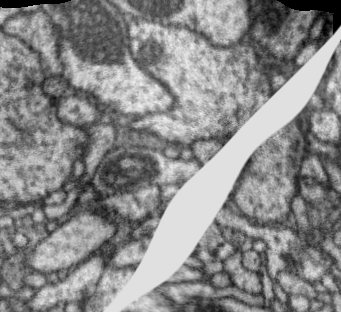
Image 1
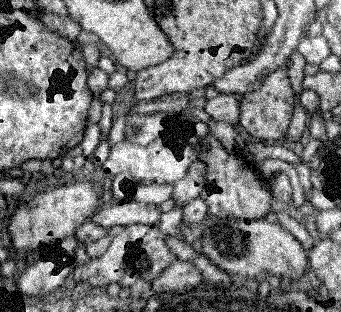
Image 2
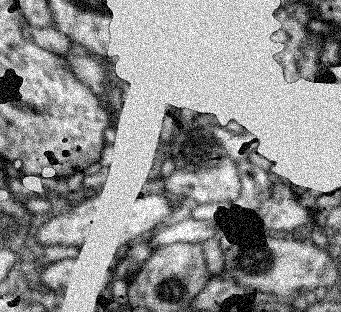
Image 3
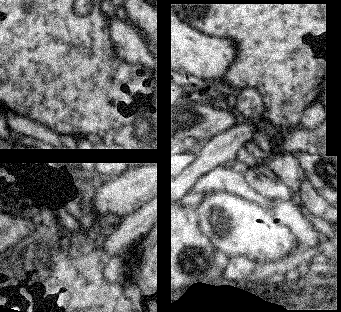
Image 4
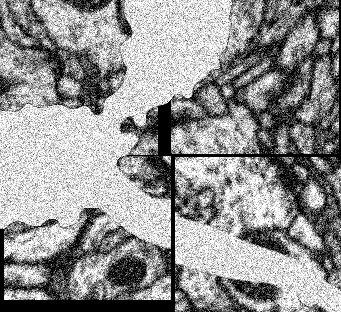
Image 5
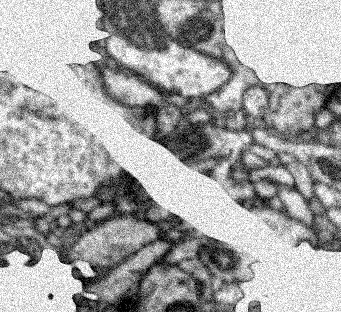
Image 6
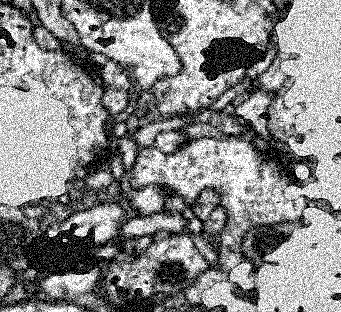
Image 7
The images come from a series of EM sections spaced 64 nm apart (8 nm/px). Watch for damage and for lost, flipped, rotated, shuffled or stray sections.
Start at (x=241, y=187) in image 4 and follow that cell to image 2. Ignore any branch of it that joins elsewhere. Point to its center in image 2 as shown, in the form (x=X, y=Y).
(x=130, y=213)

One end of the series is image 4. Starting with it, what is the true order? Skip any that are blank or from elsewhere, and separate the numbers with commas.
4, 6, 1, 3, 2, 7, 5

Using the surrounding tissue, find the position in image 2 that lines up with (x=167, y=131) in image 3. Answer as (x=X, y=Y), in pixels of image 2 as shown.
(x=120, y=103)

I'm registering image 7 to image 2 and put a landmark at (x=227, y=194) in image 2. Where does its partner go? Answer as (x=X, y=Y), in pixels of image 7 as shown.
(x=253, y=195)

